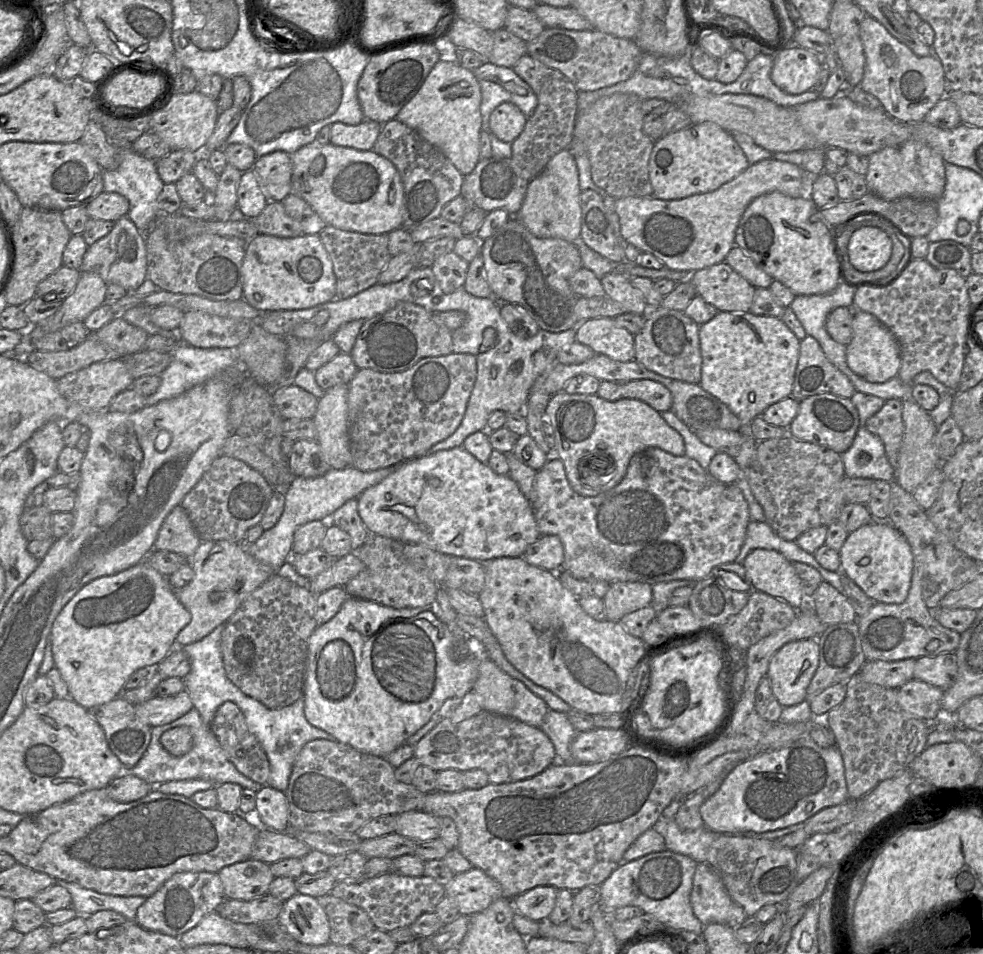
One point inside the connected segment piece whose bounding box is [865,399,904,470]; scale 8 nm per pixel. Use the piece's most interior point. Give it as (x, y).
(887, 423)

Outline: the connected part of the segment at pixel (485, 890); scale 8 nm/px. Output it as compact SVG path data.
M473 867L467 872L455 874L445 885L445 895L454 900L460 914L471 916L504 897L504 892L497 881Z

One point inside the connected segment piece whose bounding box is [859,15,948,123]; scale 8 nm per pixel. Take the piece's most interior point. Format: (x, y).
(908, 86)

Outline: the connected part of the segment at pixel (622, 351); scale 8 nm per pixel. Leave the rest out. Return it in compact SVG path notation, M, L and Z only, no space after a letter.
M593 318L579 323L576 341L591 348L595 354L616 361L635 359L634 335L619 326L614 318Z

